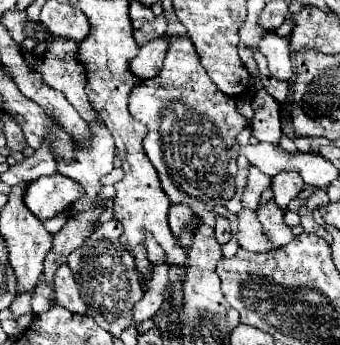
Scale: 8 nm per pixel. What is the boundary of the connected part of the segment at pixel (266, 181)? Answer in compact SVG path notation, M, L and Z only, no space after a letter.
M249 167L249 177L247 177L247 187L243 195L243 207L255 211L259 207L259 197L265 189L271 187L271 177L261 173L259 169Z

